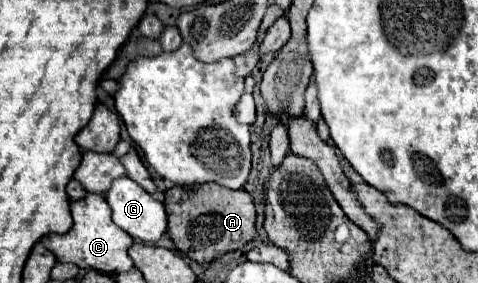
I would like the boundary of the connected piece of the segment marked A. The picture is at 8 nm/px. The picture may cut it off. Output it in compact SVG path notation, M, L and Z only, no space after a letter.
M204 184L198 190L174 186L164 192L164 208L168 214L168 234L176 250L198 264L210 264L256 238L256 208L246 190L230 190L216 184Z

